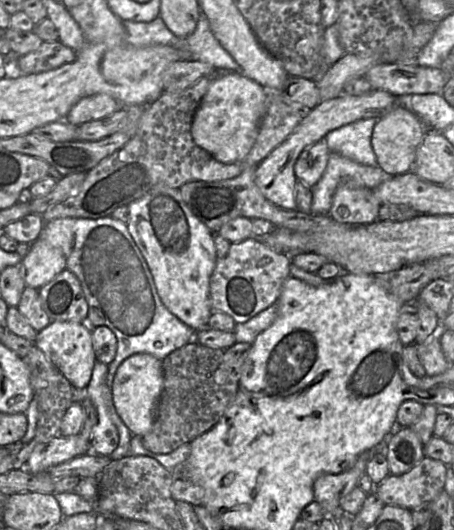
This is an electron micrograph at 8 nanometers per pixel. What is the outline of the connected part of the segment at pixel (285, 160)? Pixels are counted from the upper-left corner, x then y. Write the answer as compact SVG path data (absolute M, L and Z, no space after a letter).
M371 90L363 96L343 93L337 98L321 102L306 114L293 133L281 145L255 167L255 184L263 196L274 205L284 210L296 211L295 186L297 178L294 166L300 154L309 146L325 140L327 134L333 130L362 119L381 119L399 106L403 106L402 97L396 97L382 90Z

